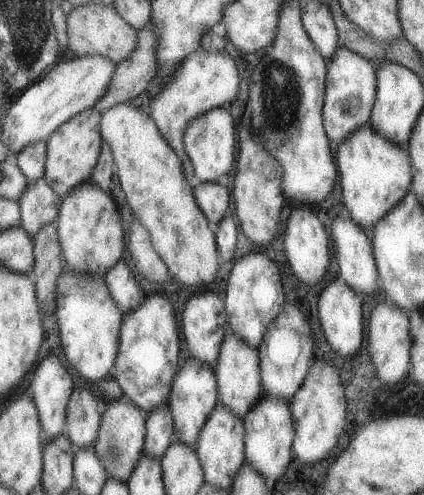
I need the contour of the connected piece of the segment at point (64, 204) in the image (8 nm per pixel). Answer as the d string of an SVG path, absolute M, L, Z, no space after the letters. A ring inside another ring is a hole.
M89 180L69 189L60 202L56 218L59 242L67 267L78 273L85 271L90 275L104 276L106 270L121 259L126 247L121 216L111 193L97 183Z

